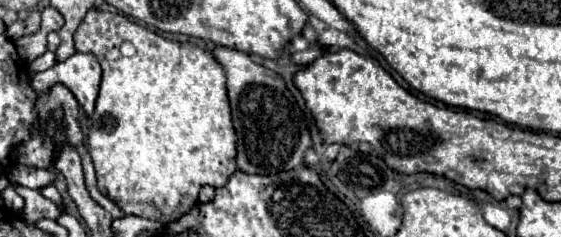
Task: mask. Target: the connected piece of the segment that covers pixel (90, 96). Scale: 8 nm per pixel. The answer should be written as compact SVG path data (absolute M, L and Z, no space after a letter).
M76 52L62 64L58 64L58 82L64 84L78 100L86 116L92 114L98 98L102 68L94 54Z

